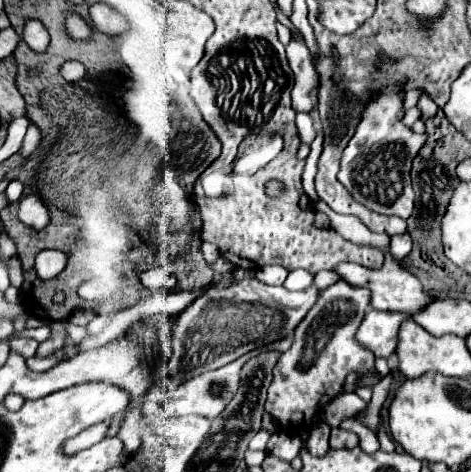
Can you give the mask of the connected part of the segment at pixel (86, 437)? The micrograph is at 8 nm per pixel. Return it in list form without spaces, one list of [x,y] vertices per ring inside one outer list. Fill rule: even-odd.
[[[105,422],[93,424],[93,426],[89,426],[87,430],[83,430],[81,434],[77,434],[75,438],[65,440],[65,444],[63,444],[63,452],[65,452],[65,454],[73,454],[73,452],[77,452],[77,450],[91,448],[93,444],[97,444],[97,442],[103,440],[105,432],[107,432],[107,424],[105,424]]]

